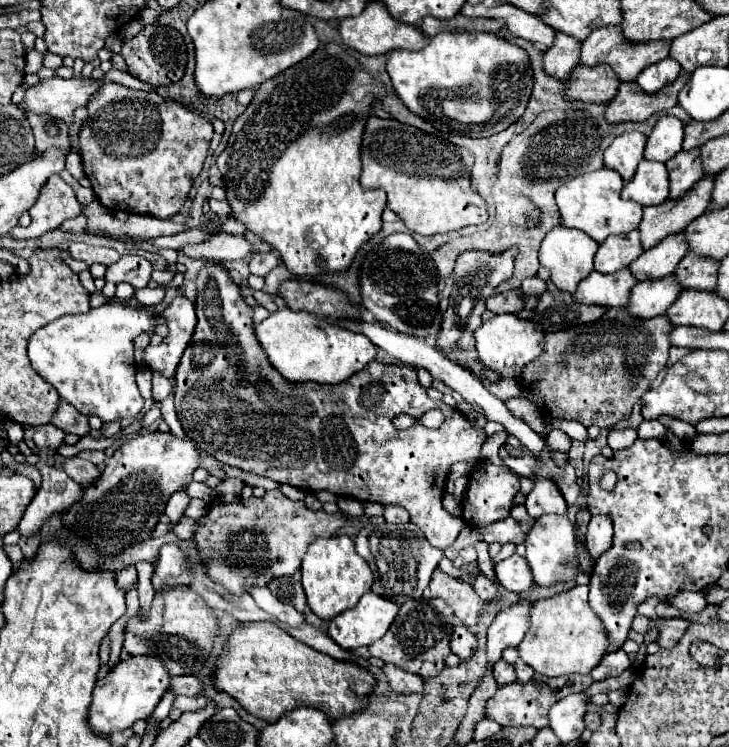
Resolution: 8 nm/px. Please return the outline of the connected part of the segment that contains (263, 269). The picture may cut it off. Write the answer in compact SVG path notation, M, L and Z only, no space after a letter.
M273 252L267 254L253 254L249 262L249 270L255 276L267 276L275 266L279 264L279 258Z

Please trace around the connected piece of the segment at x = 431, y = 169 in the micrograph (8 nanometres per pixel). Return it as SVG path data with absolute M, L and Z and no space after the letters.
M369 116L361 140L361 162L361 186L367 190L385 190L387 208L391 208L415 234L445 234L463 226L483 224L489 216L485 200L469 184L473 166L471 152L443 138L393 118L383 120Z

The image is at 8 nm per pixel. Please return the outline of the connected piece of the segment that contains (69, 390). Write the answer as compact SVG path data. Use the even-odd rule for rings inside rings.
M103 304L99 308L91 308L85 314L63 316L39 328L29 338L29 346L27 346L29 360L31 360L31 366L37 370L37 374L55 386L61 400L73 404L81 414L85 416L95 414L105 422L121 420L127 416L137 416L143 408L143 398L135 384L137 364L133 358L133 338L139 336L141 332L153 332L157 322L163 324L163 318L159 314L151 314L151 312L137 310L137 308L127 308L121 304Z

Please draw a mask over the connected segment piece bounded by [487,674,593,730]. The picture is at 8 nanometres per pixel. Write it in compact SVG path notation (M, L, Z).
M535 674L527 684L521 682L513 682L507 686L501 686L493 698L487 700L487 716L495 722L499 722L501 726L533 726L537 730L549 726L549 718L547 712L549 708L573 694L573 692L581 692L591 684L591 676L589 674L567 674L567 676L559 676L559 678L549 678L543 674Z

